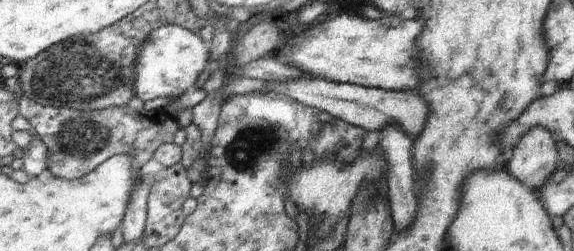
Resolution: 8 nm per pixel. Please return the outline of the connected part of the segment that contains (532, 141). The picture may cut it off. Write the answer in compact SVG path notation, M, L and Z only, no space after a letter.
M541 127L528 130L511 149L511 159L503 168L518 183L536 192L555 172L558 161L556 143Z

